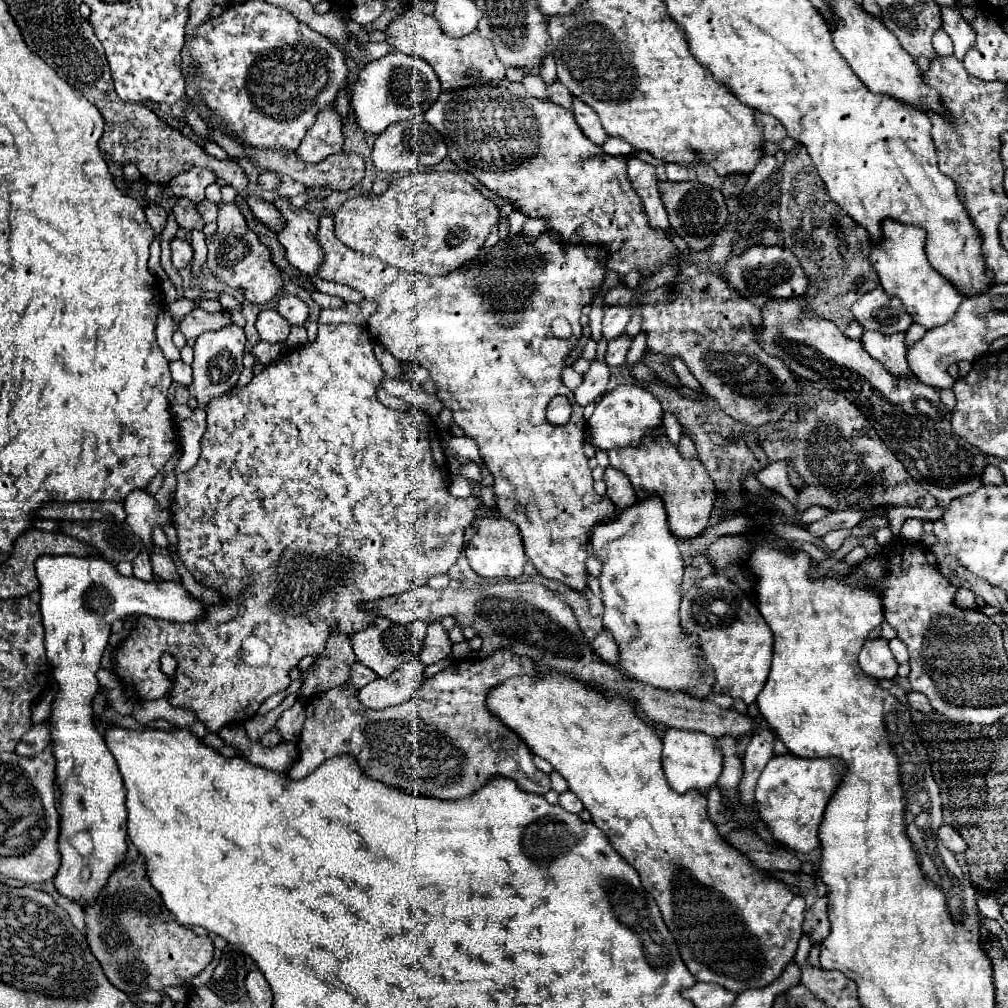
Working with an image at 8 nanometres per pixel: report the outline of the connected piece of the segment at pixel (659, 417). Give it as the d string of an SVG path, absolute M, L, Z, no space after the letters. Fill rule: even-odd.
M619 384L613 392L607 392L603 400L595 406L593 416L587 422L591 444L601 450L639 444L643 432L655 430L661 424L663 424L663 408L659 400L639 384Z

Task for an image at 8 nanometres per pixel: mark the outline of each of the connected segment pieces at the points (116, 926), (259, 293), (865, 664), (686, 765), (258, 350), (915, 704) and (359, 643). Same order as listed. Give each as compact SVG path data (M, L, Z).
M143 858L115 870L97 900L83 906L85 936L93 956L99 960L109 982L127 996L145 990L165 990L167 986L187 986L213 958L211 938L199 938L189 928L175 922L167 912L159 892L143 872Z
M221 204L219 220L217 220L217 232L213 236L207 236L207 270L215 274L223 284L231 288L243 290L245 298L255 304L267 304L273 296L283 292L283 280L281 272L271 262L271 252L253 230L249 230L243 214L235 204Z
M885 638L867 640L859 652L859 666L865 674L881 680L881 678L895 678L897 676L897 662L891 656Z
M667 728L663 734L663 770L669 786L683 794L687 790L705 790L711 788L723 770L723 754L717 746L715 736L707 736L705 732L685 732Z
M257 342L251 350L251 356L255 356L257 362L261 364L271 364L281 358L281 352L285 352L285 344L267 344L267 342Z
M909 692L907 694L907 700L909 700L909 706L911 708L915 708L915 710L919 710L919 712L931 712L933 708L931 708L931 704L929 704L929 700L927 700L927 696L923 696L921 692Z
M379 618L369 628L361 630L361 632L355 632L355 636L351 636L351 642L353 642L353 650L355 650L357 660L361 664L365 664L367 668L375 670L381 678L387 678L397 666L401 666L407 660L413 660L421 654L425 630L427 630L427 622L395 624L393 620Z

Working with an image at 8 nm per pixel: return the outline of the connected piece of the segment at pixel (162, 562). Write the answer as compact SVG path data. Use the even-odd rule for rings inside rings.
M153 548L153 574L159 576L161 580L179 580L179 574L177 574L177 568L175 564L171 562L171 556L169 556L169 550L161 550L161 548Z

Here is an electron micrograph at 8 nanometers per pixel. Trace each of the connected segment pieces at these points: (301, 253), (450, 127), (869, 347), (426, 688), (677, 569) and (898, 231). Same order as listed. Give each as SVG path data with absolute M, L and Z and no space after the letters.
M277 196L273 206L283 216L283 228L277 232L277 238L285 248L289 264L303 274L317 276L317 268L323 262L323 252L315 240L317 216L307 208L293 208L285 196Z
M499 80L499 82L487 82L487 84L479 84L479 86L467 86L467 88L455 88L455 90L441 90L437 102L425 112L425 120L427 124L431 124L437 132L441 132L441 136L445 138L445 144L449 148L449 158L459 164L461 168L465 168L467 172L471 172L481 184L485 184L487 188L491 188L493 192L497 192L503 198L509 198L523 214L535 218L535 216L545 216L549 218L549 230L555 230L559 234L563 234L565 242L573 242L573 244L605 244L609 250L609 258L607 258L607 268L615 270L619 276L631 272L633 268L637 268L641 272L641 276L647 276L655 270L659 270L665 262L669 262L671 258L665 258L665 252L675 252L673 242L667 238L665 232L653 230L647 224L647 216L643 212L643 204L639 200L639 196L635 194L635 190L631 188L631 182L627 178L627 158L625 156L607 156L601 146L593 144L591 140L587 140L587 136L583 136L583 132L579 130L579 126L575 124L575 118L571 114L571 110L551 102L551 100L539 100L529 96L527 92L523 92L519 82L509 82L509 80Z
M863 332L861 342L867 354L879 360L895 378L915 378L915 374L903 374L907 370L905 332L887 334L887 336L879 332Z
M497 650L495 654L479 660L479 662L453 662L447 670L437 672L431 678L425 678L419 692L395 708L385 710L369 710L367 706L359 704L359 690L357 688L331 688L311 698L305 708L305 724L299 736L299 758L289 770L291 778L303 778L311 774L317 766L337 754L353 754L363 768L363 772L375 780L385 780L385 784L393 784L395 788L403 788L415 792L417 796L435 796L443 800L457 800L469 796L479 786L483 786L489 776L501 774L513 778L517 786L525 792L537 792L545 795L551 789L549 774L539 772L527 752L527 762L511 762L517 754L517 746L521 740L495 716L491 716L485 708L487 690L495 684L517 676L517 674L535 674L537 664L533 664L525 656L517 656L509 650Z
M657 494L637 500L635 504L623 508L615 518L597 524L591 532L593 556L603 564L599 584L605 604L603 624L611 630L617 646L621 664L627 672L643 684L651 684L663 690L681 690L691 696L705 698L711 692L713 680L703 680L697 666L697 638L687 636L679 626L679 602L681 602L681 578L683 578L683 558L679 552L679 540L669 530L667 514L663 502Z
M883 220L881 238L871 242L869 264L879 274L885 292L891 296L899 296L907 312L911 312L913 320L929 330L949 322L963 298L957 294L953 284L929 264L925 254L925 240L927 232L923 228L905 226L895 220Z

